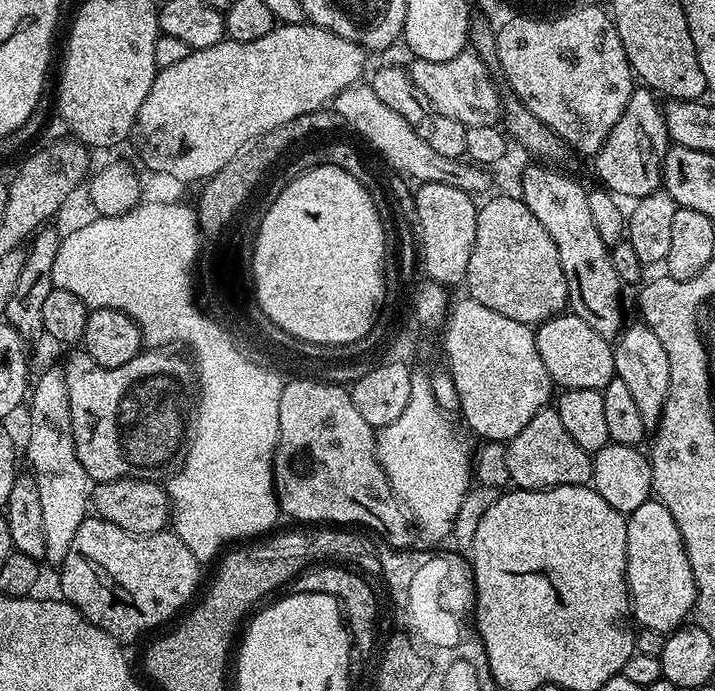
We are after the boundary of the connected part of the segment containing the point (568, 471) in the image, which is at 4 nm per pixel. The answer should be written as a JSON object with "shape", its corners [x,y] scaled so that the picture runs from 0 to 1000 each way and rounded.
{"shape":[[[776,589],[759,590],[719,635],[709,638],[706,657],[713,696],[723,708],[752,712],[780,703],[822,703],[828,699],[828,660],[792,628]]]}

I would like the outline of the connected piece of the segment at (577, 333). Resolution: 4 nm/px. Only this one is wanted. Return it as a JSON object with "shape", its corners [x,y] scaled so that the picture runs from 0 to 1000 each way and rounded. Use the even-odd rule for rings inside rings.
{"shape":[[[799,454],[773,457],[772,462],[761,465],[748,476],[750,499],[752,512],[758,512],[758,524],[769,541],[773,557],[785,563],[801,562],[803,564],[843,564],[862,543],[859,530],[859,504],[852,488],[836,483],[827,472],[820,472],[814,460]]]}

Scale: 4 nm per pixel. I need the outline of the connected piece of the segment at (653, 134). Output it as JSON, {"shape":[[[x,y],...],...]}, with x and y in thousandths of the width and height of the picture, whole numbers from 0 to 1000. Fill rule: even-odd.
{"shape":[[[895,124],[884,132],[876,148],[876,159],[845,201],[845,208],[831,227],[834,249],[849,276],[863,285],[894,287],[919,276],[926,266],[929,221],[937,213],[934,190],[919,140],[905,126]]]}

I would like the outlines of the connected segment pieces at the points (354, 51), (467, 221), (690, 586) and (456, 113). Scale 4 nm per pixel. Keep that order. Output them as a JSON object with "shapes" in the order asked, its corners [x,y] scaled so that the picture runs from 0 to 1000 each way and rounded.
{"shapes":[[[[435,32],[392,35],[378,49],[372,49],[372,55],[361,55],[355,61],[333,61],[315,55],[306,64],[292,69],[264,74],[263,81],[255,84],[255,90],[248,90],[243,96],[232,96],[220,103],[215,119],[210,124],[210,136],[204,136],[204,148],[199,148],[199,159],[193,159],[187,204],[190,203],[190,214],[196,219],[196,232],[210,247],[225,249],[229,255],[242,255],[246,260],[290,262],[301,249],[310,246],[310,240],[316,240],[316,234],[326,232],[329,226],[336,224],[343,214],[357,205],[362,195],[369,195],[375,190],[394,182],[396,178],[417,171],[418,166],[434,165],[452,158],[460,148],[469,146],[470,139],[480,127],[499,120],[508,111],[503,109],[509,104],[509,81],[512,81],[510,71],[505,69],[502,64],[490,61],[477,52],[470,52],[462,43],[446,41],[443,35]]],[[[618,263],[587,266],[582,278],[582,324],[587,329],[587,370],[593,375],[593,399],[611,411],[649,411],[657,362],[663,362],[669,295],[656,279]]],[[[909,721],[892,738],[877,742],[878,766],[876,784],[878,786],[878,854],[884,890],[895,909],[920,912],[938,918],[964,896],[973,873],[973,844],[965,822],[962,803],[957,795],[957,780],[931,732],[916,721]]],[[[646,74],[624,90],[596,90],[578,85],[575,91],[576,94],[569,94],[568,98],[572,114],[576,116],[579,124],[585,124],[585,130],[590,130],[590,136],[596,136],[596,142],[601,142],[613,165],[624,165],[624,171],[635,171],[646,177],[650,185],[662,185],[670,179],[694,179],[701,172],[702,145],[698,136],[695,139],[694,127],[688,123],[687,113],[683,111],[684,94],[678,93],[664,75]]]]}

